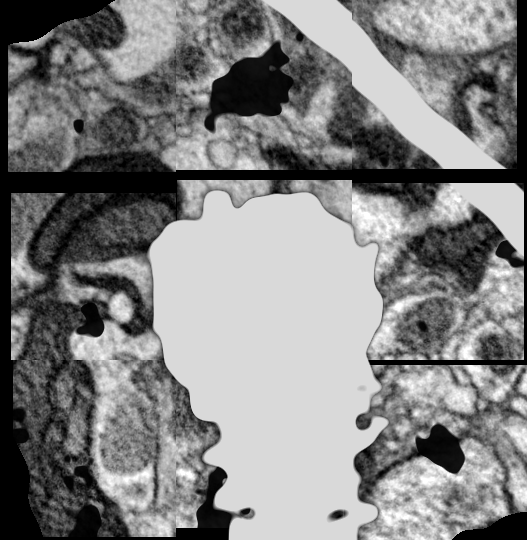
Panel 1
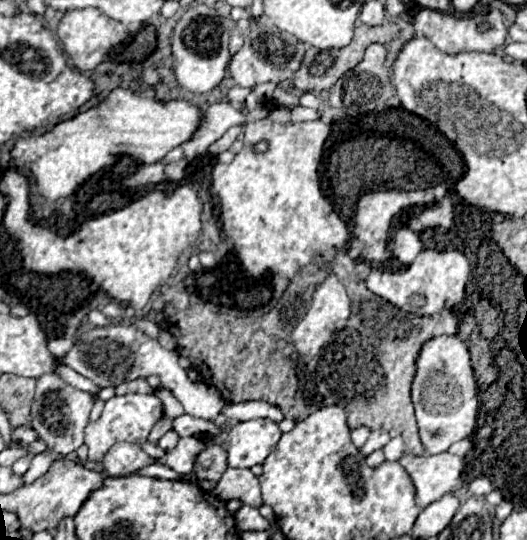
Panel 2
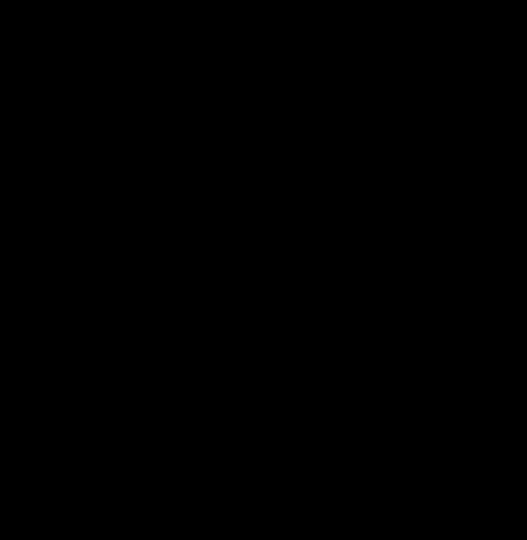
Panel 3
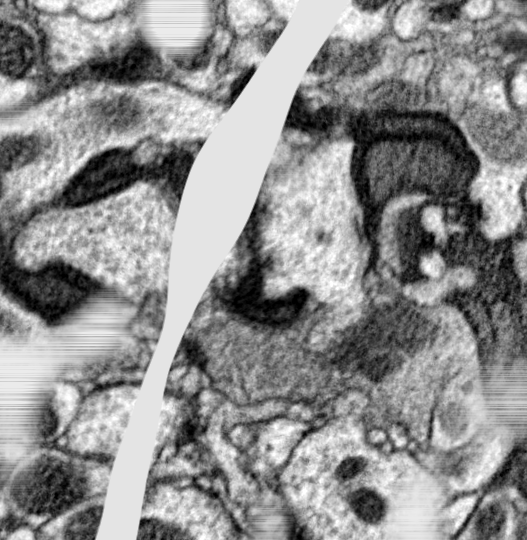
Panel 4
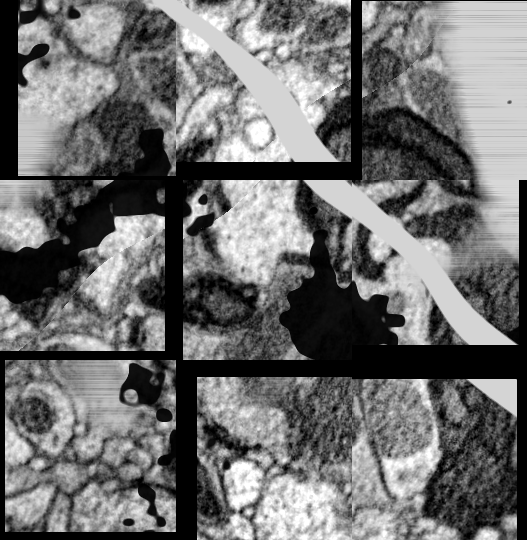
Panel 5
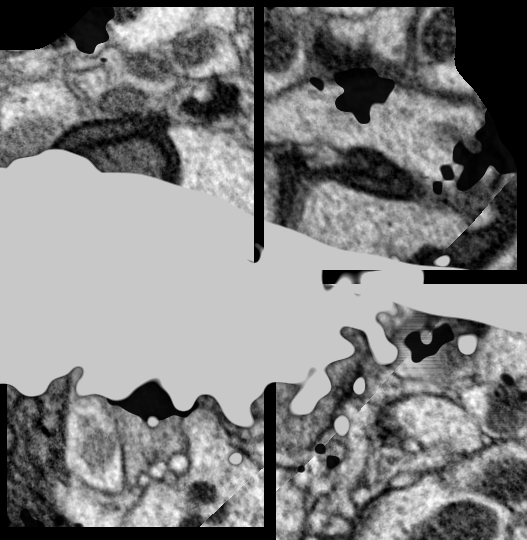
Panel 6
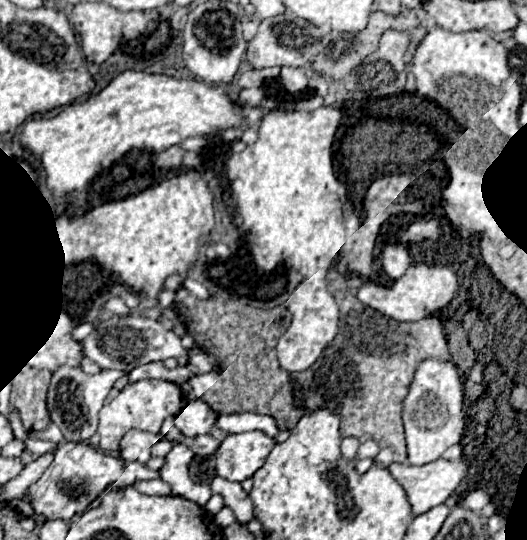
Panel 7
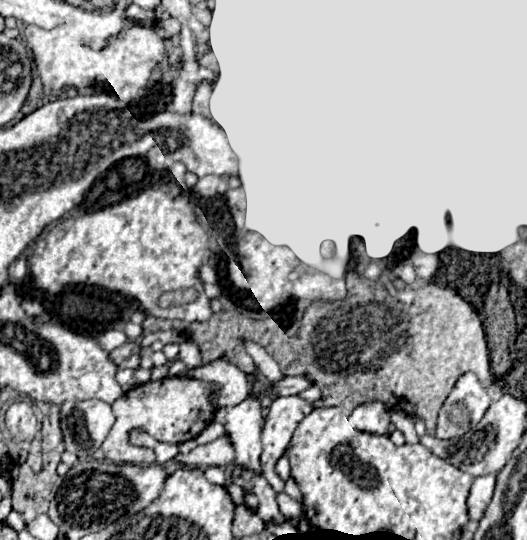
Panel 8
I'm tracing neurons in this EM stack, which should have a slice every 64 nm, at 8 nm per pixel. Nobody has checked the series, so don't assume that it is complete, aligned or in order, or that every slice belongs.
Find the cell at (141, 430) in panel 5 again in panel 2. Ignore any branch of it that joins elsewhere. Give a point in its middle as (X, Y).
(163, 425)

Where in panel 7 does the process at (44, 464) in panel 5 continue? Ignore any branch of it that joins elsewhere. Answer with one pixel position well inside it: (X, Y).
(17, 488)

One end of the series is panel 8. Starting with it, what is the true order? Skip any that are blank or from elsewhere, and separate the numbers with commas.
8, 4, 6, 7, 2, 1, 5

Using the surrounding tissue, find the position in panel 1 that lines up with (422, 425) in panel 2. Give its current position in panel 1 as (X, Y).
(150, 477)

